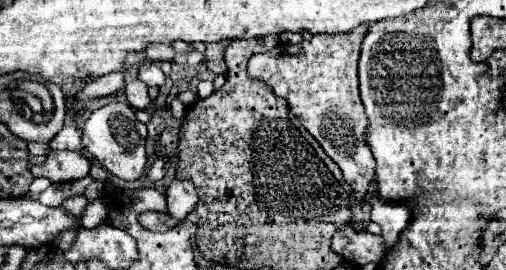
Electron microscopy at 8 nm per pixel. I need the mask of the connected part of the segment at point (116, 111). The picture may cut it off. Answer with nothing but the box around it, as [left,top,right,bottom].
[82,103,146,181]

